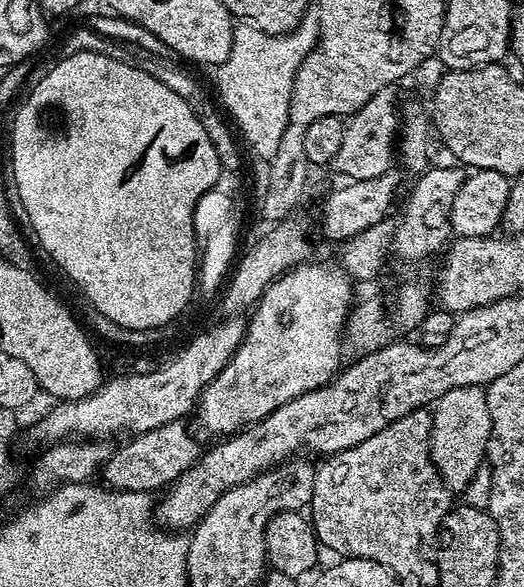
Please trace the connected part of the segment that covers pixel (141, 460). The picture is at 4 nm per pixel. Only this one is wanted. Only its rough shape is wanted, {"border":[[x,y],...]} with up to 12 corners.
{"border":[[182,421],[131,436],[100,470],[112,489],[153,494],[200,456]]}

